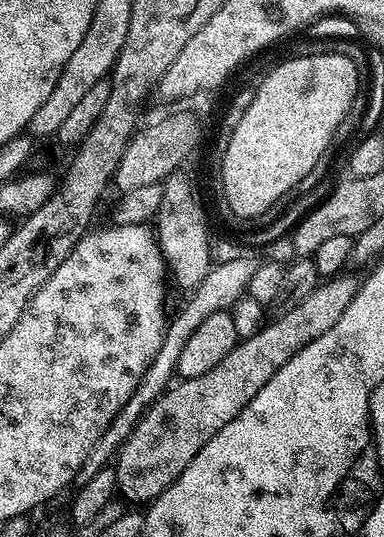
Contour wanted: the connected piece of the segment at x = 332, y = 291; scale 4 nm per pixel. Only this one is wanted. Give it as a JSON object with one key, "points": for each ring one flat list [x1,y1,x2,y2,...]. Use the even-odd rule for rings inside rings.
{"points":[[341,271,334,277,321,280,320,284,314,287,314,291,310,291,310,295,306,295,306,299,298,303,298,307,286,311,286,315,281,317,272,317,261,325,254,335,237,340,230,355,226,355,226,359,222,359,218,367,210,367,210,371,202,375,177,380,144,412,144,417,136,424,134,431,114,458,116,488,125,502,151,503,158,495,166,492,176,482,178,475,186,471,190,459,194,459,194,455,198,455,198,451,202,451,202,447,206,447,206,443,210,443,210,439,214,439,214,435,218,435,218,431,222,431,222,427,226,427,230,419,240,414,242,407,246,407,246,403,250,403,250,399,254,399,254,395,258,395,258,391,262,391,266,383,270,383,272,376,282,366,290,363,290,359,294,359,294,355,298,355,302,347,314,343,318,335,326,335,326,331,330,331,330,327,334,327,334,323,342,319,342,311,346,311,346,307,354,303,354,295,358,295,362,280,361,274,348,272]]}

